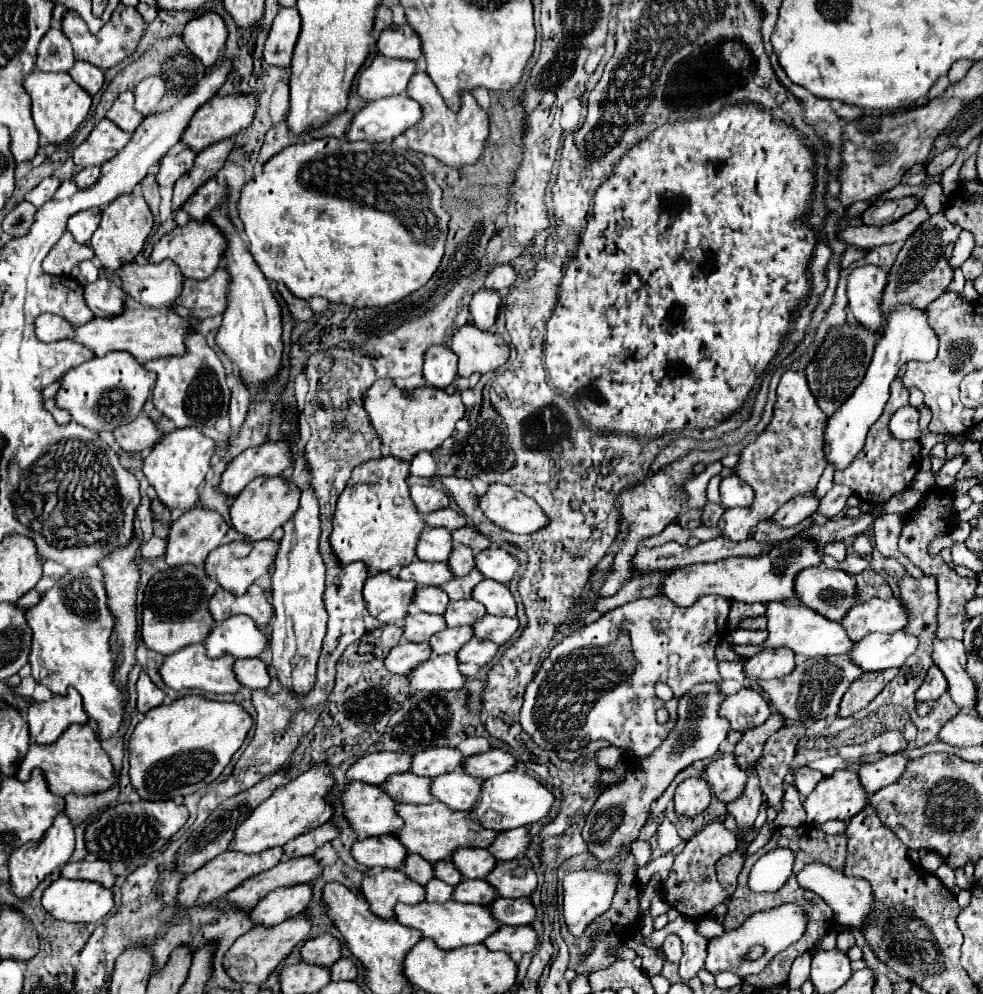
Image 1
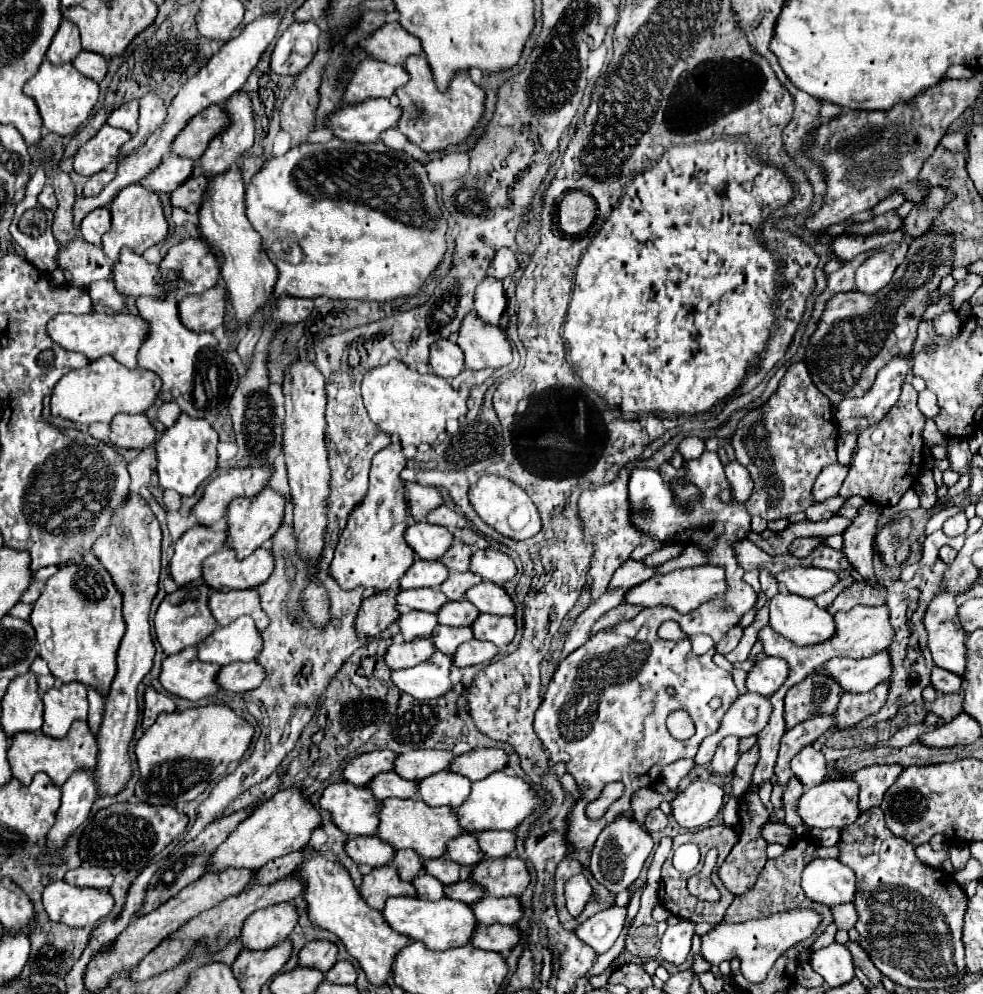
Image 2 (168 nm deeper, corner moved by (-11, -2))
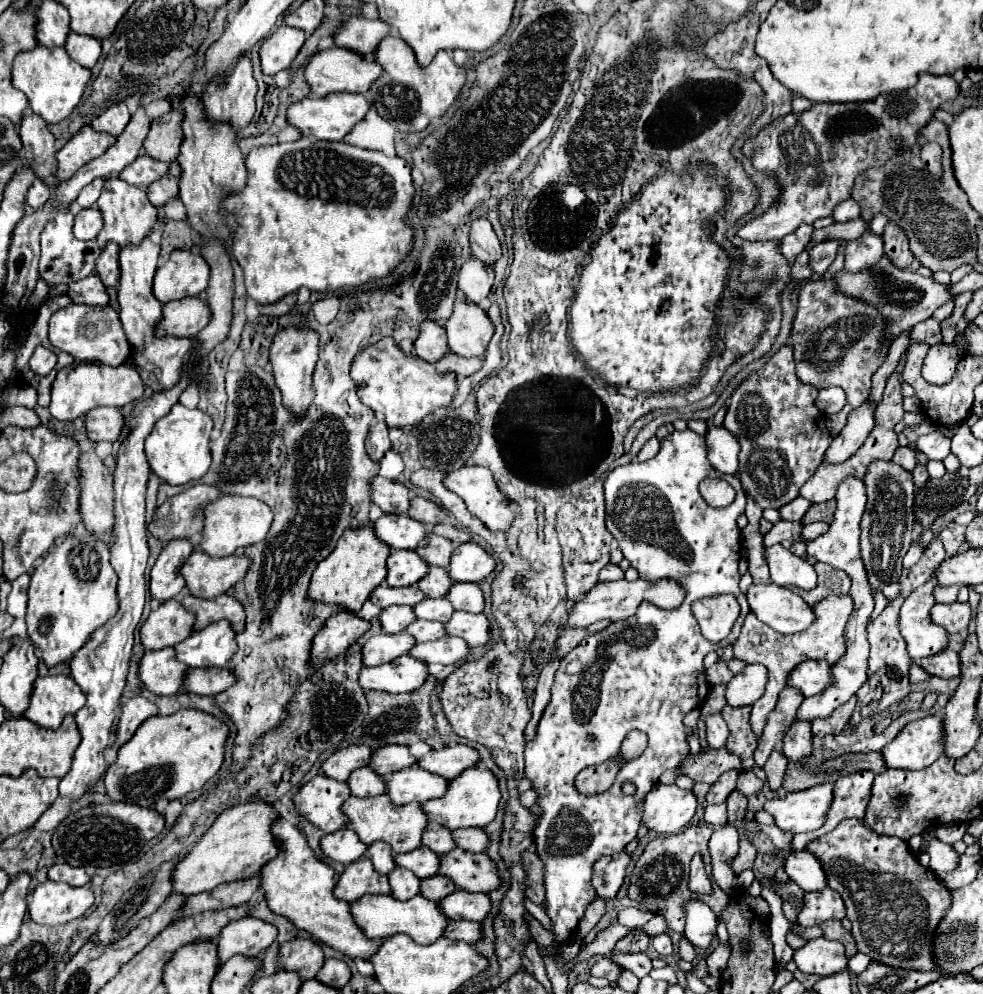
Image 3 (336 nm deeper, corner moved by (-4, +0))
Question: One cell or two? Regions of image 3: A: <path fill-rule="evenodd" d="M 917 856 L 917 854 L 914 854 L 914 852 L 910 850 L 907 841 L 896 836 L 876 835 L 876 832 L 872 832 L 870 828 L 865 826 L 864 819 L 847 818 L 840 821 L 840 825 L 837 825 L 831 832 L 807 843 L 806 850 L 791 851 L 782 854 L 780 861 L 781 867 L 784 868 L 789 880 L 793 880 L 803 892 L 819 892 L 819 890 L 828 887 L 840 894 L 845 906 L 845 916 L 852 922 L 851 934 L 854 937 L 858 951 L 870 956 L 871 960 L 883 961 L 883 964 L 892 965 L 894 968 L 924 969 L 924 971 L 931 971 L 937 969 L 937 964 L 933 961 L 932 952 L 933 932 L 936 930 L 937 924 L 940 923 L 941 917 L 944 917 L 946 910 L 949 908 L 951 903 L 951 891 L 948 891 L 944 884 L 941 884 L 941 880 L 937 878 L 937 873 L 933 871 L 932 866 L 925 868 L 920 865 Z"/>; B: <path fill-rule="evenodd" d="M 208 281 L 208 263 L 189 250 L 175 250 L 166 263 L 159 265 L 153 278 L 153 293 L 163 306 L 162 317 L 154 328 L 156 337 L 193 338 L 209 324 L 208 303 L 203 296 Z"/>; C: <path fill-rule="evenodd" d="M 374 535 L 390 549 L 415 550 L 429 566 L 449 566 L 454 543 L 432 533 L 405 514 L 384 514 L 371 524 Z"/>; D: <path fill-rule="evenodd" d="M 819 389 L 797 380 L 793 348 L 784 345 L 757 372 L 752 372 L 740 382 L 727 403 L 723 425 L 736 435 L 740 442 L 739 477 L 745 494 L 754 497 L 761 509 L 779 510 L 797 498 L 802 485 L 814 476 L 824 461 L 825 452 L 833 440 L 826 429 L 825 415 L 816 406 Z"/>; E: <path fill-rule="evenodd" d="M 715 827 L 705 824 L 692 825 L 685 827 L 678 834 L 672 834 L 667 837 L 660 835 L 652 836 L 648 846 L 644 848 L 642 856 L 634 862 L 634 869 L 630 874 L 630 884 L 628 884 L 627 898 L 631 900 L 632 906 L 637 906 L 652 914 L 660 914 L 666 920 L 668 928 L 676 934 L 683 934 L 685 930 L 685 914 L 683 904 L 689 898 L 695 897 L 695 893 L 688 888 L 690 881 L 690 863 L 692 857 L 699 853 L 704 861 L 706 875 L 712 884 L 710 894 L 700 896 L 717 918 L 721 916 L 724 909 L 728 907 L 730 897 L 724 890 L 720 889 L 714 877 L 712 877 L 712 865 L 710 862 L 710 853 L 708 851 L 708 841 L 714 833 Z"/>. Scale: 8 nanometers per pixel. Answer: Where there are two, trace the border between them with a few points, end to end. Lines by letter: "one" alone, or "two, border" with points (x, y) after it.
A: two, border (806, 851), (809, 851), (819, 862), (824, 872), (827, 886)
B: two, border (202, 295), (186, 296), (162, 304)
C: two, border (429, 529), (424, 538), (415, 547), (416, 550)
D: one
E: one

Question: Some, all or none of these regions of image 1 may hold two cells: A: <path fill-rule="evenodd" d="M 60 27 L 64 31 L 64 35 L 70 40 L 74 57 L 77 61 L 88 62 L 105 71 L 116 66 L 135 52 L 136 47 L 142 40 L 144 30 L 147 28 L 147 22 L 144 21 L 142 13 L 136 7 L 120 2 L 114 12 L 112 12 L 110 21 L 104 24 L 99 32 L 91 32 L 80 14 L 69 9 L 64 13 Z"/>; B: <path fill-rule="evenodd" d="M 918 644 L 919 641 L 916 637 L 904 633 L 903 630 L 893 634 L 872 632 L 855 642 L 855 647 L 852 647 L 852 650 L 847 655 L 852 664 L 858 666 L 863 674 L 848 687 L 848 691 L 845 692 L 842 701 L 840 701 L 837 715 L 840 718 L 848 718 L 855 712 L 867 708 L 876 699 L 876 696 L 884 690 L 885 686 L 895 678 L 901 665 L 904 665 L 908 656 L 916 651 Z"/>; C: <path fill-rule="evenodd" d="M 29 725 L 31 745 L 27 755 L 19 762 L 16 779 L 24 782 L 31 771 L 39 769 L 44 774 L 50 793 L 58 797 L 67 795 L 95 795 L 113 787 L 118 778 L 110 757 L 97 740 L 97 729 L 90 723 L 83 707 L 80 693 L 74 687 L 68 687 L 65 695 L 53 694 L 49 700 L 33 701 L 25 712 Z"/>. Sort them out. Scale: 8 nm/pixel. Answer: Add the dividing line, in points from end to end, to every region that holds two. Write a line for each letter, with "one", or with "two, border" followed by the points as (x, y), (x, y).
A: one
B: two, border (899, 668), (892, 667), (882, 671), (863, 673)
C: two, border (89, 722), (72, 723), (52, 743), (32, 742)

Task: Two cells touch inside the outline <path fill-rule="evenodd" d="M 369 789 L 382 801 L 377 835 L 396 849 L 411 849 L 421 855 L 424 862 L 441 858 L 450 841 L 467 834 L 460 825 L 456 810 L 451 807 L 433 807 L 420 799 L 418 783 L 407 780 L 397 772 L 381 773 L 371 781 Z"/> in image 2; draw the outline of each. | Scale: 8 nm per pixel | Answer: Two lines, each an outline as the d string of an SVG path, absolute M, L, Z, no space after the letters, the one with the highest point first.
M394 771L376 776L369 789L380 801L386 798L420 799L418 783L407 780Z
M383 799L379 820L379 838L389 842L396 849L415 850L424 862L443 857L450 841L467 834L460 825L456 810L447 806L429 806L422 799Z

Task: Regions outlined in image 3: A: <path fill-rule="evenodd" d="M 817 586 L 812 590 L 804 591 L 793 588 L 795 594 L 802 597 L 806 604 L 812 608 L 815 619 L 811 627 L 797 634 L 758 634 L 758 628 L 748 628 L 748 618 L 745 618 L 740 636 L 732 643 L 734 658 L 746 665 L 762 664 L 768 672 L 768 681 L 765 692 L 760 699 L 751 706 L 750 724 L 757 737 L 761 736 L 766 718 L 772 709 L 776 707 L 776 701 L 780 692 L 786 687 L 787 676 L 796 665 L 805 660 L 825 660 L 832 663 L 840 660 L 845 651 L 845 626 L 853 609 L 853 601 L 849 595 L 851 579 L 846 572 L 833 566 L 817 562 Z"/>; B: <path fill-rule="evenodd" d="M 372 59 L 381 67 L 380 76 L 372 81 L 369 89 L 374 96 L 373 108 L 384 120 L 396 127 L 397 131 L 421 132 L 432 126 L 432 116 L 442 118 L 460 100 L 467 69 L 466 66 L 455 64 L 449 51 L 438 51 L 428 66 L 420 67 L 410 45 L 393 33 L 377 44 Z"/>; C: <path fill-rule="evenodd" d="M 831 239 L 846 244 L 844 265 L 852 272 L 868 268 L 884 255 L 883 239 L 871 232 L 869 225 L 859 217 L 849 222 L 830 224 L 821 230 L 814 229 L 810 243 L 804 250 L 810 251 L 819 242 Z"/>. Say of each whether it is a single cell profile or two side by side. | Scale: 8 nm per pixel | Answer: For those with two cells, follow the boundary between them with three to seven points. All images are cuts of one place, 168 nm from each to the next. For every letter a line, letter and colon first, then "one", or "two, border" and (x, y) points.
A: two, border (848, 594), (829, 594), (820, 598), (811, 607)
B: one
C: two, border (868, 229), (866, 228), (855, 239), (844, 242)

